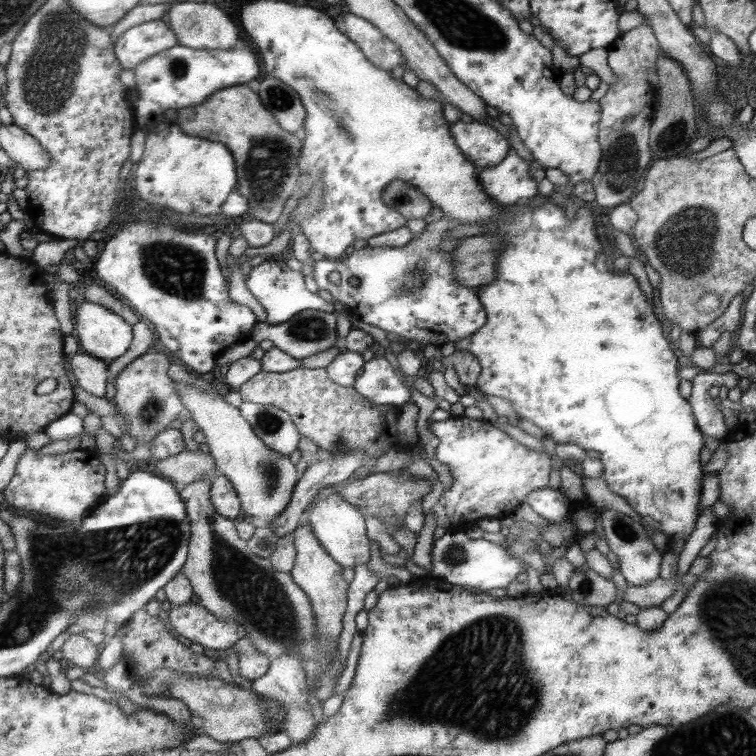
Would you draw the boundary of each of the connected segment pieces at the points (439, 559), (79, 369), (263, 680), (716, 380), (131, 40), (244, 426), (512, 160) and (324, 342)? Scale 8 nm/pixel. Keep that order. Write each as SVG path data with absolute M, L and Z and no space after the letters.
M448 530L441 538L434 539L431 556L431 575L443 578L450 585L472 588L476 592L508 588L512 580L525 572L520 562L504 550L504 544L488 542L483 538L472 540L466 533L454 530Z
M78 351L71 359L73 370L82 389L90 394L106 398L108 366L104 359L98 359L83 351Z
M280 655L270 662L269 669L264 676L252 680L253 688L261 696L279 702L284 712L284 726L282 730L288 735L292 744L304 744L316 731L316 724L312 716L312 706L309 703L309 684L304 670L304 661L296 655Z
M708 371L694 376L689 403L693 404L697 423L706 436L714 436L721 440L724 440L728 436L723 414L720 412L719 405L714 402L712 396L708 393L708 390L713 386L720 387L722 385L731 389L737 386L740 379L737 374L729 371L724 374Z
M158 19L129 28L124 34L118 37L114 47L117 59L123 68L133 70L133 68L137 67L145 58L154 56L154 54L168 50L169 48L172 48L172 46L178 44L179 40L171 26L166 26L166 24L162 22L162 19Z
M174 381L183 403L185 412L192 413L194 422L199 426L206 437L206 444L210 448L211 455L215 458L215 466L220 468L220 472L232 481L234 488L237 489L237 495L241 499L241 508L247 514L250 514L258 525L266 526L274 522L291 503L293 498L294 486L300 480L296 466L290 462L288 455L274 452L265 445L265 441L254 432L252 425L241 415L240 408L234 408L223 399L222 393L215 391L214 394L208 394L201 389L196 389L192 385L182 385Z
M511 150L498 167L489 167L479 174L486 196L504 206L518 205L538 194L536 182L528 173L528 163Z
M314 309L299 312L292 319L277 325L258 321L253 328L251 339L257 343L263 340L271 340L276 348L279 348L294 360L300 361L307 356L324 352L329 348L339 345L336 333L336 316L334 313Z

